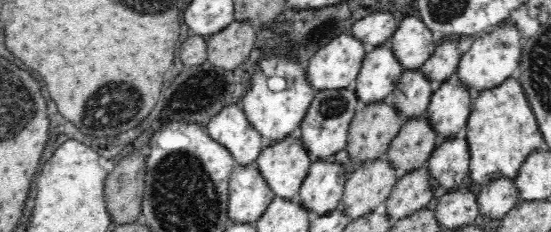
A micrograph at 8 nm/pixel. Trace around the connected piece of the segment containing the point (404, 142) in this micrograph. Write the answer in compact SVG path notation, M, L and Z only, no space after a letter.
M425 118L404 122L403 128L397 133L385 158L398 176L407 176L415 169L425 166L439 144L438 136Z

